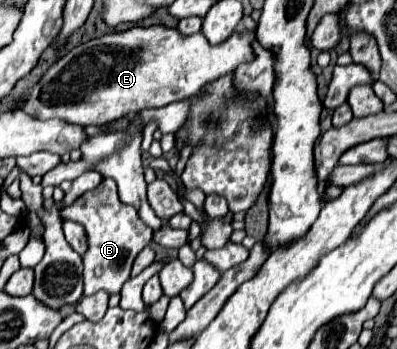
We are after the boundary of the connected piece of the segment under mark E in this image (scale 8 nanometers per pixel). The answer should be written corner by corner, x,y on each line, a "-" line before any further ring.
134,26
122,32
110,32
100,38
78,44
60,60
56,60
40,78
40,82
24,96
22,108
40,120
60,118
70,124
80,126
102,126
122,116
132,116
144,108
160,108
170,102
186,100
200,92
200,88
216,82
218,78
234,72
240,64
252,62
256,58
252,42
256,40
256,30
244,28
242,32
232,32
224,42
210,46
202,32
184,36
176,28
168,26

